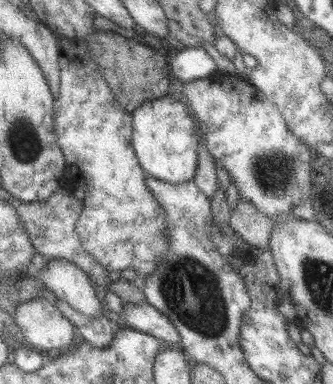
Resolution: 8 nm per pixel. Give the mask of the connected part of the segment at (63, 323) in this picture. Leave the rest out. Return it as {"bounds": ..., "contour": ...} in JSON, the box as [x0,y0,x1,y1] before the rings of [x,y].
{"bounds":[16,297,77,355],"contour":[[[39,297],[16,310],[17,325],[36,349],[53,355],[74,344],[77,327],[52,301]]]}

